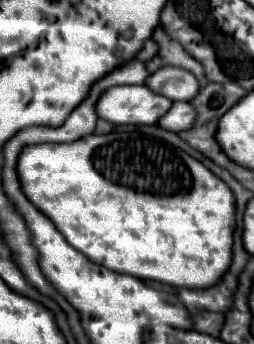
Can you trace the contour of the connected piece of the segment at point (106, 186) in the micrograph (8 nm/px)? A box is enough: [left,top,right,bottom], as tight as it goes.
[20,130,236,290]

